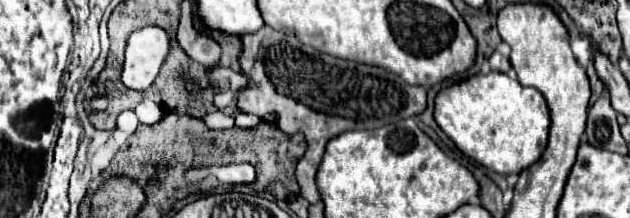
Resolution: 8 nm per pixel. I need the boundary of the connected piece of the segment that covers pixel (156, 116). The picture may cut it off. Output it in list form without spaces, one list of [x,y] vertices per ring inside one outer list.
[[[144,99],[142,103],[138,103],[136,105],[136,115],[138,115],[138,119],[142,121],[142,123],[158,123],[160,121],[160,115],[162,115],[162,109],[160,109],[160,105],[156,105],[152,99]]]

